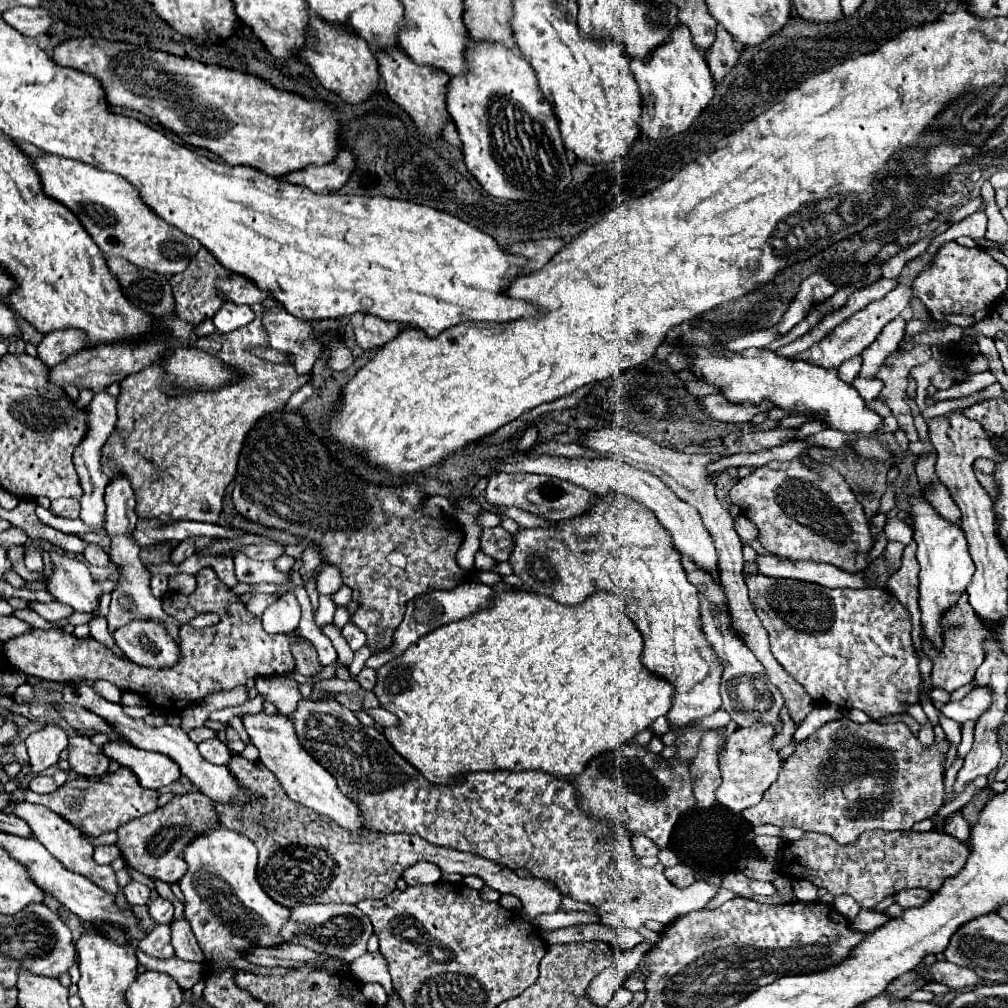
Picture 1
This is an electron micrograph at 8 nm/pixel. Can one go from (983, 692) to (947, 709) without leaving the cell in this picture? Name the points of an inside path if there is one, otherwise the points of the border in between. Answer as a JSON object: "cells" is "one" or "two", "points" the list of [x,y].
{"cells":"one","points":[[970,712]]}

